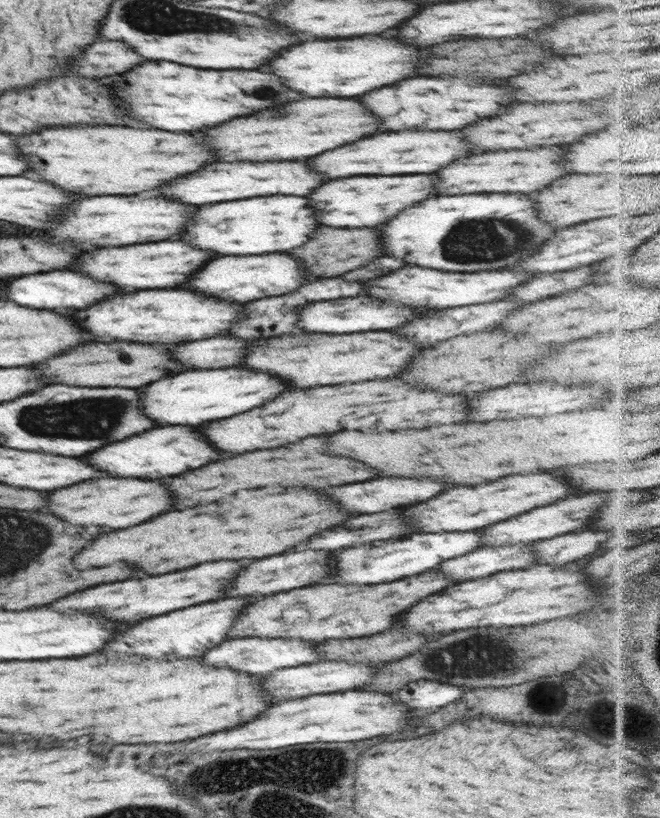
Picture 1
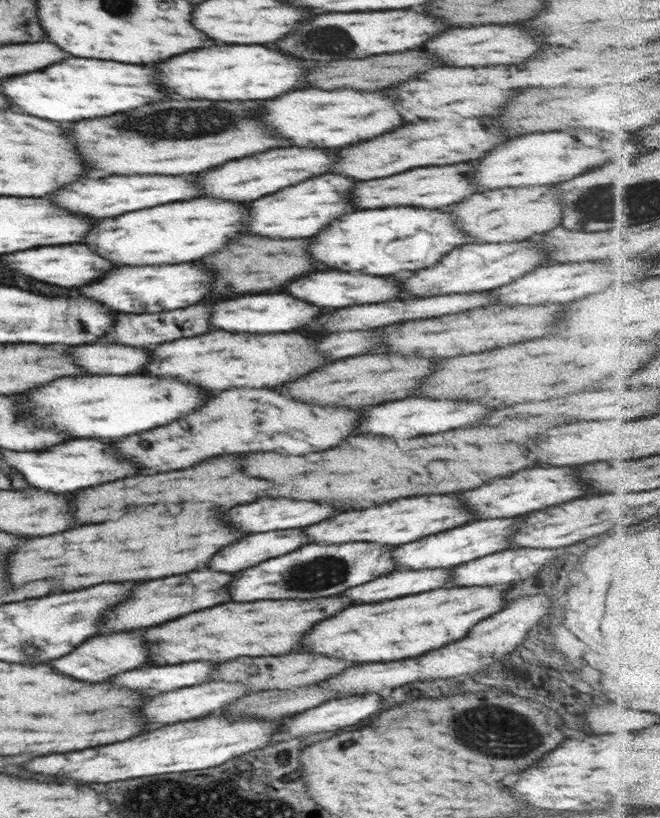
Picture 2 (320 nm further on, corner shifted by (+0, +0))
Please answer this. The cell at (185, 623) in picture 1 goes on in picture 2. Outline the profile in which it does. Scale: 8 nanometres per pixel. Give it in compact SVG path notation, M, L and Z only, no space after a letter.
M114 632L108 636L96 636L86 640L84 644L80 644L78 648L74 648L70 654L50 662L54 666L54 670L58 670L60 674L72 676L76 680L82 682L102 682L108 676L126 672L126 670L134 670L146 664L146 646L144 640L140 638L140 634L134 632Z

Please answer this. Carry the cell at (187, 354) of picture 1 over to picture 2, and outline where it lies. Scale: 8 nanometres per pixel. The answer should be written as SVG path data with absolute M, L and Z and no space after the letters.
M90 344L72 346L68 350L80 368L90 374L140 374L140 368L148 362L144 348L130 348L120 344Z

